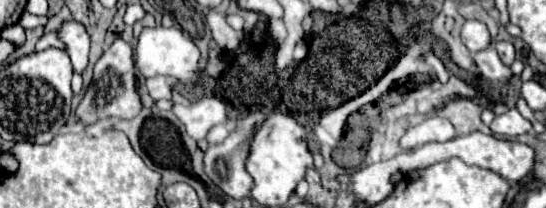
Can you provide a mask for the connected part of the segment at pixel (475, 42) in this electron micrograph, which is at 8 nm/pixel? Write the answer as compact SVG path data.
M465 21L463 29L461 29L461 39L471 53L477 53L477 51L487 49L491 45L489 29L481 21Z

